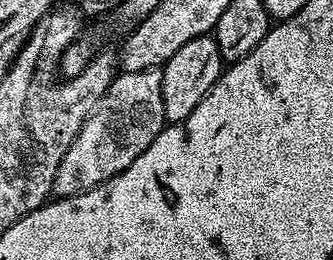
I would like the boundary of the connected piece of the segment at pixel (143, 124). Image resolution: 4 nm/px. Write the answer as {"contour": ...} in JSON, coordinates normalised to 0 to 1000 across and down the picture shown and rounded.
{"contour":[[[489,265],[351,281],[330,323],[318,369],[282,415],[282,431],[246,477],[222,554],[210,554],[186,631],[174,638],[174,677],[162,685],[156,746],[168,762],[207,762],[258,738],[342,673],[378,662],[450,554],[492,504],[498,458],[486,415]]]}

